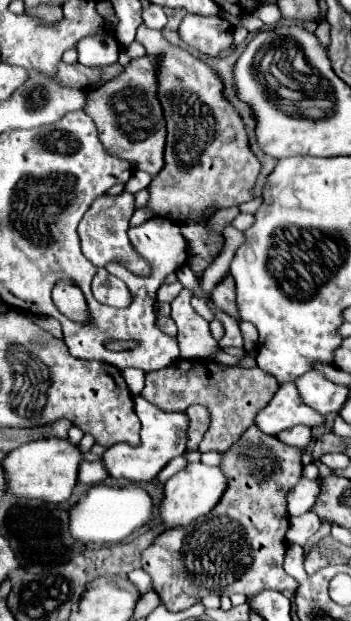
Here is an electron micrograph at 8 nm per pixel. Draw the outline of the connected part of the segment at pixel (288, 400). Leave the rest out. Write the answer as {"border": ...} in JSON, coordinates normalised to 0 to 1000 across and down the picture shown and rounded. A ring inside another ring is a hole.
{"border":[[[835,615],[801,618],[783,638],[761,647],[761,654],[744,657],[726,670],[726,683],[755,699],[795,699],[846,683],[892,689],[915,680],[920,680],[915,667],[863,651]]]}

